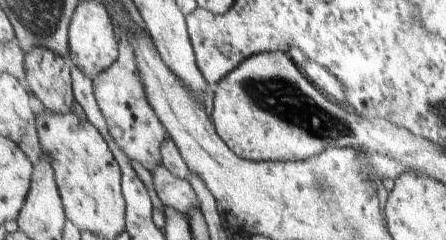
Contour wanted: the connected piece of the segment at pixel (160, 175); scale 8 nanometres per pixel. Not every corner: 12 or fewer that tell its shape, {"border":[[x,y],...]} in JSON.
{"border":[[163,164],[151,175],[164,206],[187,215],[200,207],[188,179]]}

